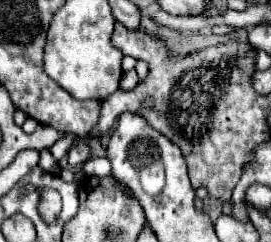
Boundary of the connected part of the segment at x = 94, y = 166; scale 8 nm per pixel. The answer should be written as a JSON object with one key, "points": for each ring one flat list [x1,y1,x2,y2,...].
{"points":[[90,157,83,165,83,170,87,176,113,176,111,164,106,157]]}

